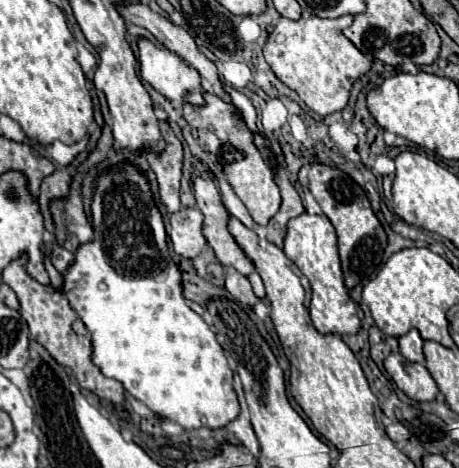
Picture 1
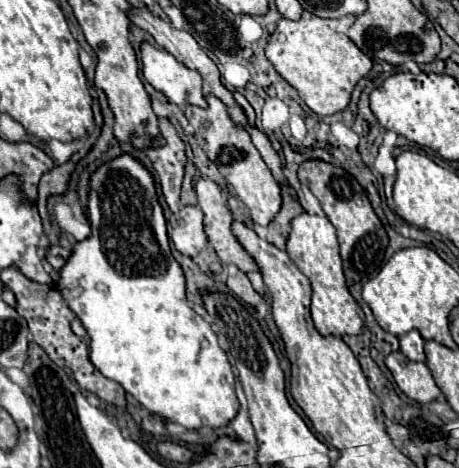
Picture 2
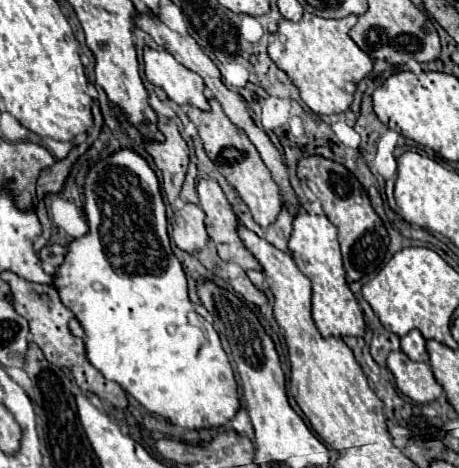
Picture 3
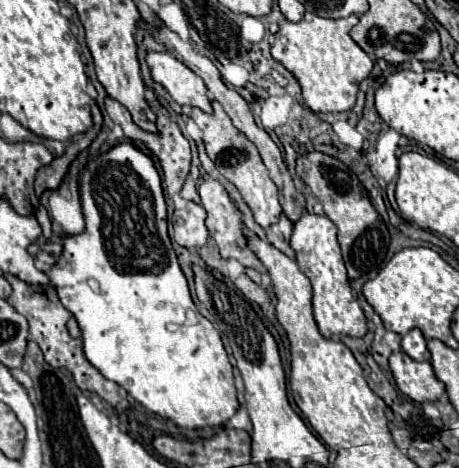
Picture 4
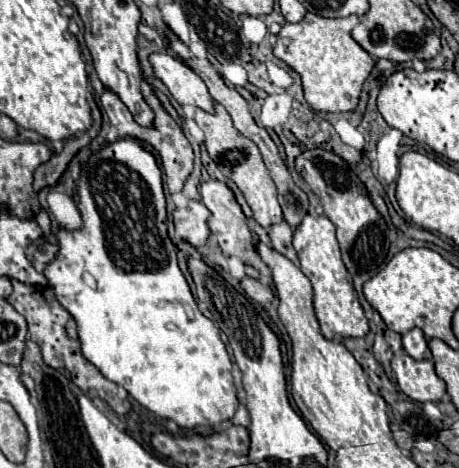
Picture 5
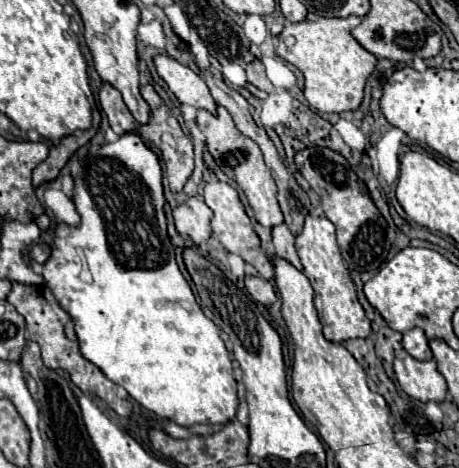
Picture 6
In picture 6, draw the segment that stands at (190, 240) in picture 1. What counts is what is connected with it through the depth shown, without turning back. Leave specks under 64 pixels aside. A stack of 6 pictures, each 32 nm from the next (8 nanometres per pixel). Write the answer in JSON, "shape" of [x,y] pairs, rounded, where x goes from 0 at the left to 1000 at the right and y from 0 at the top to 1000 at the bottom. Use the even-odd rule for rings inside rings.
{"shape":[[[410,423],[401,440],[379,444],[383,496],[418,513],[418,521],[427,526],[440,526],[458,509],[458,466],[462,449],[444,436],[440,423]]]}

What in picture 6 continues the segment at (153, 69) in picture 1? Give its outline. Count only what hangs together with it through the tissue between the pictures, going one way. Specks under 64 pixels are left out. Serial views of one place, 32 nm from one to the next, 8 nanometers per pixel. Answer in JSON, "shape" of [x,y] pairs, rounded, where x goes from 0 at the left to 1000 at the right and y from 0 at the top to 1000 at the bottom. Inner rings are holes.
{"shape":[[[366,115],[336,120],[340,154],[366,179],[370,197],[383,205],[392,222],[414,222],[423,231],[444,231],[453,239],[471,239],[471,218],[458,205],[449,175],[418,145],[383,132]]]}

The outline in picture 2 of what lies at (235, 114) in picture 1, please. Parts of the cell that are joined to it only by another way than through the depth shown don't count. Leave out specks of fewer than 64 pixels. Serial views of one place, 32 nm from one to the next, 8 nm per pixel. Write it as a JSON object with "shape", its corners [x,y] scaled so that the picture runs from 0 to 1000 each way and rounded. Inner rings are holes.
{"shape":[[[453,201],[449,218],[453,218],[453,231],[405,226],[405,235],[401,235],[410,261],[423,269],[423,295],[431,299],[431,308],[449,325],[453,342],[471,350],[475,368],[505,397],[514,419],[536,436],[553,479],[584,483],[588,470],[606,457],[606,449],[614,440],[614,419],[610,419],[606,389],[597,385],[588,359],[575,350],[566,325],[553,316],[536,274],[527,265],[514,265],[497,248],[497,231],[484,222],[484,214]]]}

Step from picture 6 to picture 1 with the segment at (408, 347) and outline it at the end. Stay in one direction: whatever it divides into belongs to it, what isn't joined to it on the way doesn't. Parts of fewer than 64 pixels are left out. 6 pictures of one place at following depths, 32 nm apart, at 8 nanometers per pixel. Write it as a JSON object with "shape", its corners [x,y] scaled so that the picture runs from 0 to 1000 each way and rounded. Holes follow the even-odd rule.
{"shape":[[[893,705],[889,714],[871,718],[867,731],[871,731],[871,752],[876,752],[876,761],[885,769],[893,769],[893,774],[924,774],[924,756],[919,756],[924,726],[915,722],[911,705]]]}

